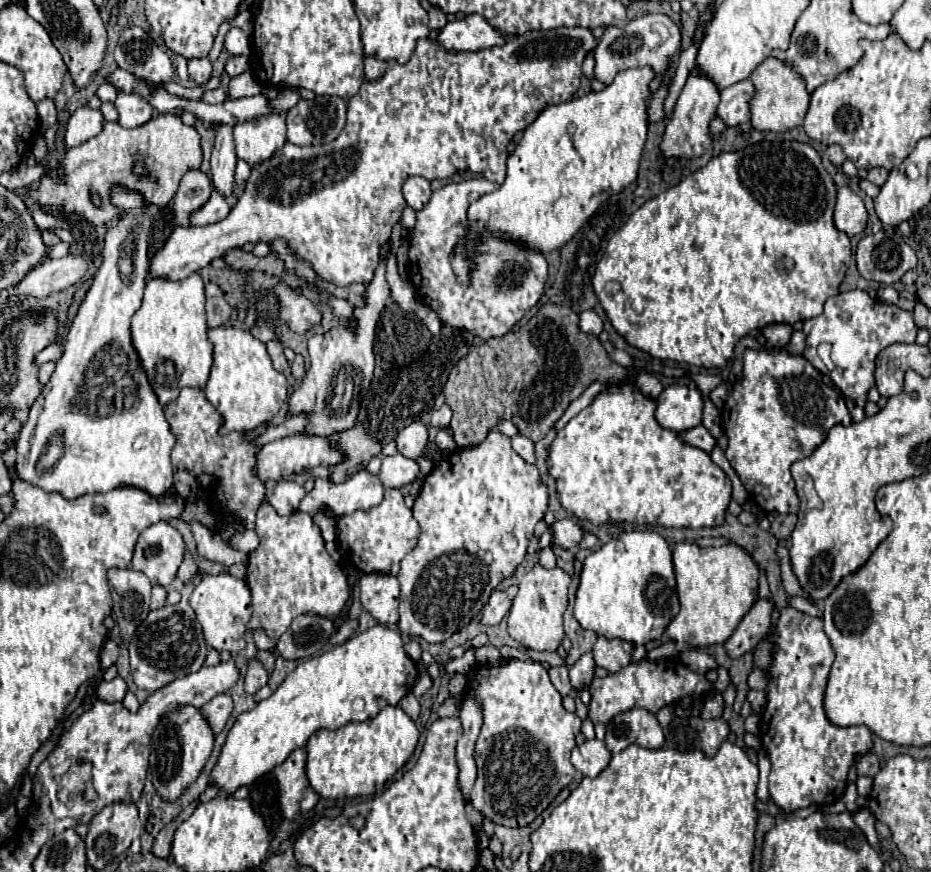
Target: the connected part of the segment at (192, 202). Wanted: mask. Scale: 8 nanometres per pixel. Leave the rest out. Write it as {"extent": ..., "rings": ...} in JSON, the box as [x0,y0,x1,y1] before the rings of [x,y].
{"extent":[172,171,212,227],"rings":[[[188,171],[182,177],[180,189],[172,201],[174,225],[190,227],[192,215],[210,199],[210,193],[212,193],[212,183],[202,171]]]}

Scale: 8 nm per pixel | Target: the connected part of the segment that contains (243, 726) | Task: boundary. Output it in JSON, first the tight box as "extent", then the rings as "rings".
{"extent":[212,625,420,795],"rings":[[[374,625],[354,637],[350,637],[344,645],[332,647],[318,657],[310,657],[300,663],[284,683],[274,691],[272,697],[260,701],[252,711],[246,711],[238,717],[234,727],[228,733],[226,745],[222,747],[222,755],[212,771],[212,783],[228,795],[232,795],[242,785],[252,785],[260,775],[272,771],[276,765],[286,761],[286,757],[306,745],[308,737],[322,729],[338,729],[348,723],[362,723],[376,717],[386,705],[398,705],[400,699],[410,693],[416,679],[420,677],[418,665],[404,651],[404,643],[398,631],[388,629],[384,625]]]}

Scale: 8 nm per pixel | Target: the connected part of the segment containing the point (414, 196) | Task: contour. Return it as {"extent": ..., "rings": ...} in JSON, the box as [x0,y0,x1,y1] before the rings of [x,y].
{"extent":[402,177,430,211],"rings":[[[410,177],[404,185],[402,185],[402,195],[406,199],[406,205],[412,207],[414,211],[420,211],[428,199],[430,199],[430,181],[424,177]]]}

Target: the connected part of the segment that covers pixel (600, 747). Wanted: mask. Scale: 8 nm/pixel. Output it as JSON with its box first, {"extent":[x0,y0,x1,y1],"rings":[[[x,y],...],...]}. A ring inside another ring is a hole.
{"extent":[572,739,612,777],"rings":[[[592,739],[584,741],[582,745],[576,745],[572,749],[572,765],[584,775],[584,777],[596,777],[608,763],[612,753],[608,751],[604,741]]]}

